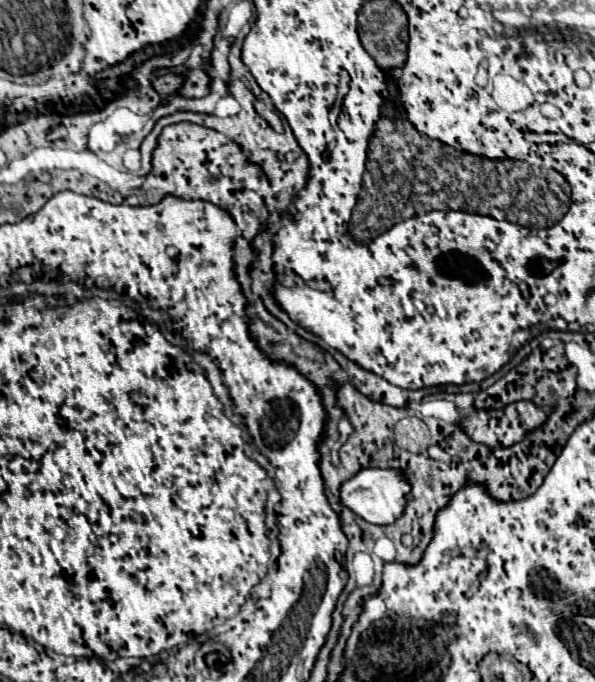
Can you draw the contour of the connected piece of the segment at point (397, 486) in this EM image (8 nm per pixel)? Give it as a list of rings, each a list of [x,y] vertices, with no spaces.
[[[361,469],[355,477],[343,481],[339,489],[341,505],[349,507],[361,519],[375,525],[389,525],[397,517],[401,517],[401,509],[405,509],[405,493],[409,493],[409,483],[405,475],[393,469]]]

